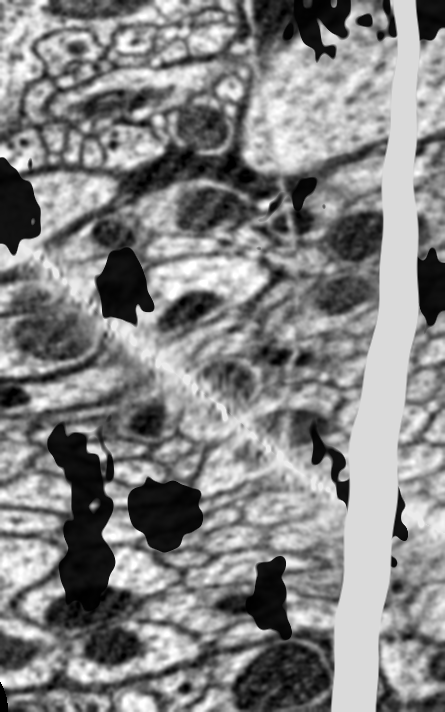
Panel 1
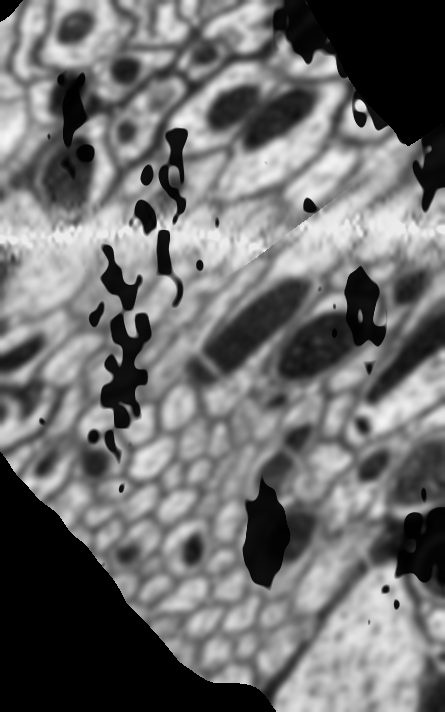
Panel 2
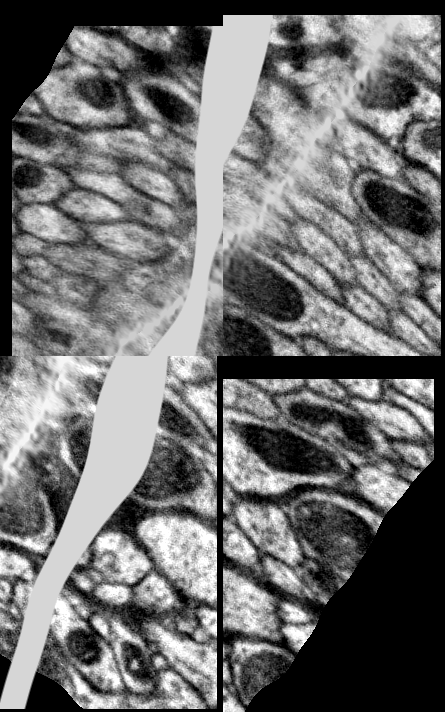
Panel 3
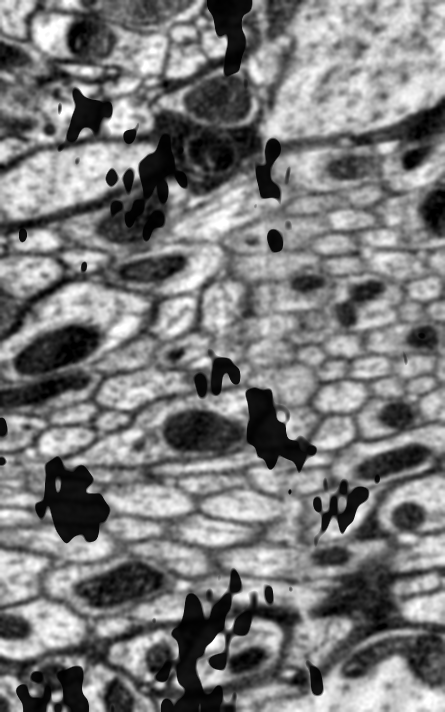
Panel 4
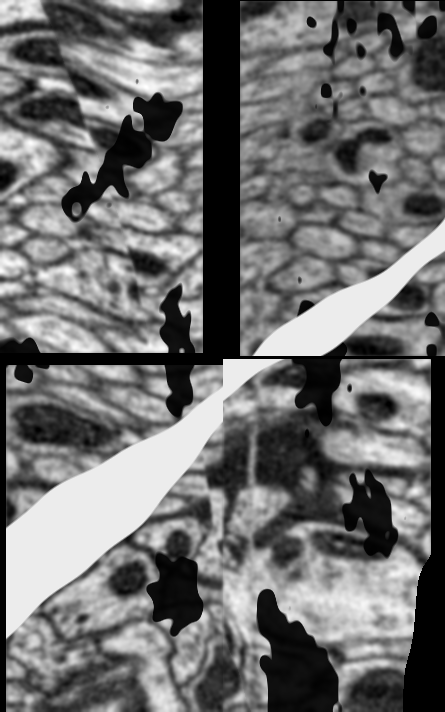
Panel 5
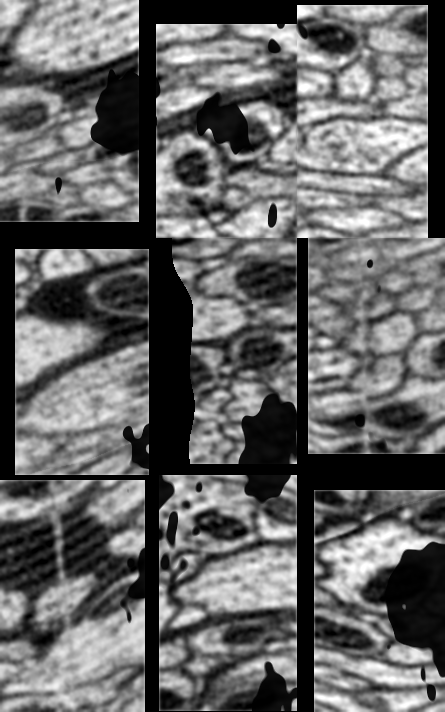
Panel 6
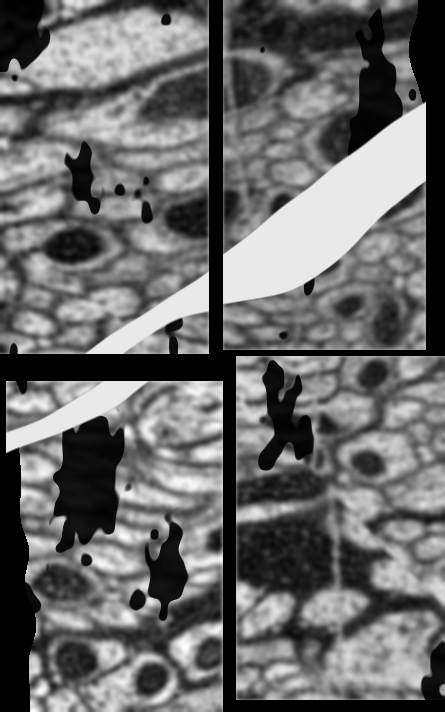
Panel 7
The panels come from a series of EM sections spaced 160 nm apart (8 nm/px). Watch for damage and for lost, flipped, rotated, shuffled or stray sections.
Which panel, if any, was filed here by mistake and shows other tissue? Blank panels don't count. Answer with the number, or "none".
none

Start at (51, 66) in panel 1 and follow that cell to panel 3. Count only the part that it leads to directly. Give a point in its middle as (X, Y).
(88, 651)

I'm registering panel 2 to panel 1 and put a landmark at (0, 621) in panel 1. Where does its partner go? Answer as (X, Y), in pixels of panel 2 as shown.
(333, 78)

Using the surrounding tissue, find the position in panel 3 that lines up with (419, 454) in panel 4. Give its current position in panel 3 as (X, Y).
(55, 143)

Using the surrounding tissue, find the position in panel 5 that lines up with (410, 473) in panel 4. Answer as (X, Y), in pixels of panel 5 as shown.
(398, 363)

